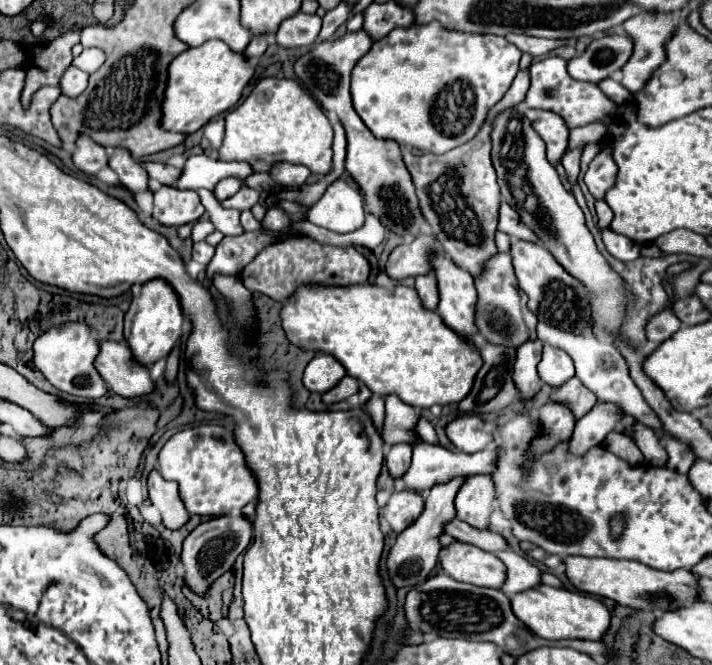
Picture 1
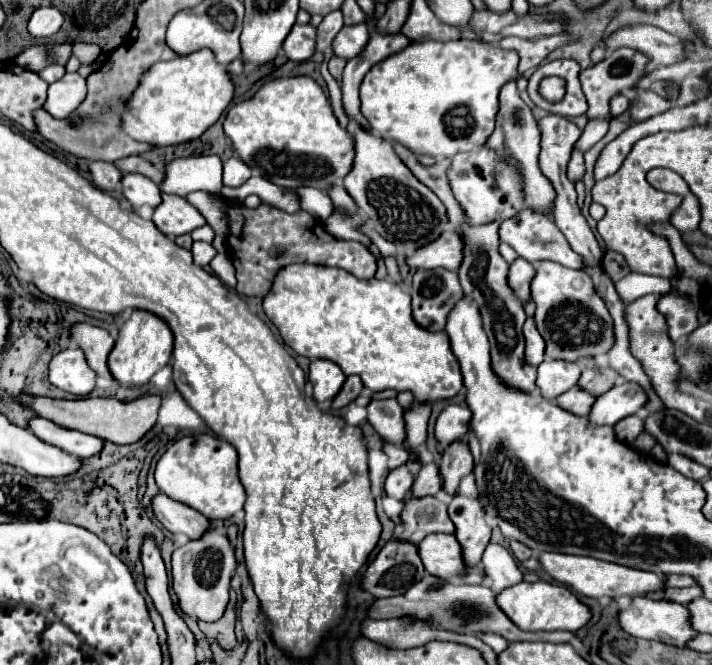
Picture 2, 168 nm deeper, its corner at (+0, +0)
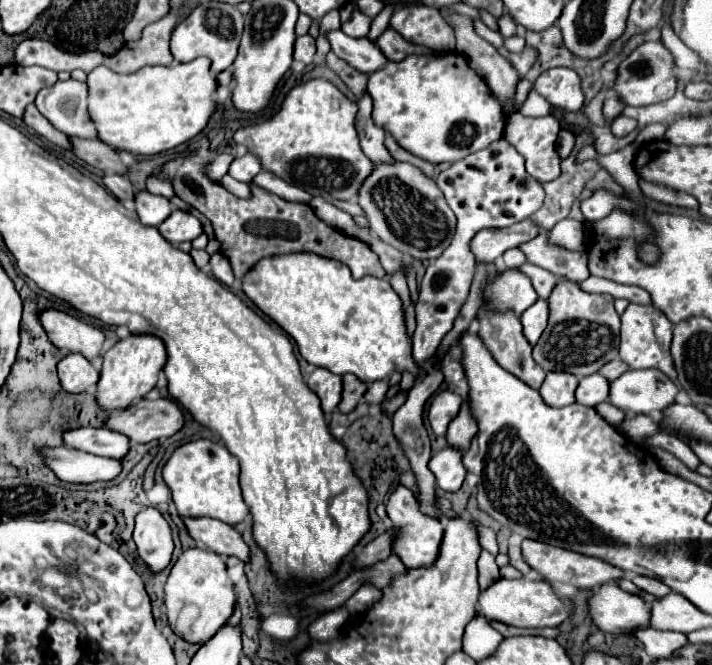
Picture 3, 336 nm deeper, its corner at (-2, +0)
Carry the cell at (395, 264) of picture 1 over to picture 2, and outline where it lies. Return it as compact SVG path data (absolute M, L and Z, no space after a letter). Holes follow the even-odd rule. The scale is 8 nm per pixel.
M447 230L439 236L439 240L427 244L425 248L419 248L413 256L407 258L407 264L413 268L449 268L457 270L463 262L463 240L459 232Z

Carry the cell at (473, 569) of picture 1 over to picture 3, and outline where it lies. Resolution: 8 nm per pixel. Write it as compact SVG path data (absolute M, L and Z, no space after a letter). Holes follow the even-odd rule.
M399 484L393 494L389 496L389 502L387 502L387 514L397 530L397 542L395 542L395 554L401 556L401 562L407 566L407 568L429 568L437 556L439 556L439 546L441 546L441 540L443 540L443 526L439 520L433 520L425 514L419 512L417 508L417 502L415 502L415 496L413 492Z

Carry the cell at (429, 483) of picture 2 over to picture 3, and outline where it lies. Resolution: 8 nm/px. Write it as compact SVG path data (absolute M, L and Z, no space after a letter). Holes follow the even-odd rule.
M445 448L439 454L435 454L429 460L429 470L435 476L437 488L447 490L447 492L457 492L463 484L463 478L467 474L463 462L461 462L461 450L457 448Z

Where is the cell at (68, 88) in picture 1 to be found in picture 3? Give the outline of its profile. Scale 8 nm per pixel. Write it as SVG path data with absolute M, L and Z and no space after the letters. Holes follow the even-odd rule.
M69 78L65 82L57 80L53 86L43 88L37 94L35 104L39 112L67 136L99 140L95 122L89 116L87 96L87 84Z

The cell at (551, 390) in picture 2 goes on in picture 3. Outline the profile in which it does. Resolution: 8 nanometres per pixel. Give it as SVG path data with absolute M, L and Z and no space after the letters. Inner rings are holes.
M549 372L539 392L549 406L561 408L575 402L577 384L579 384L579 378L569 372Z

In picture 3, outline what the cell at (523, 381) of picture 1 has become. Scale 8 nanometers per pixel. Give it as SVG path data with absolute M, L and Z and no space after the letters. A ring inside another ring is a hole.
M537 300L537 304L533 304L531 308L527 308L521 314L523 334L525 334L525 338L529 340L531 346L535 346L539 342L539 336L545 330L545 324L547 324L547 314L549 314L549 308L547 308L545 300Z

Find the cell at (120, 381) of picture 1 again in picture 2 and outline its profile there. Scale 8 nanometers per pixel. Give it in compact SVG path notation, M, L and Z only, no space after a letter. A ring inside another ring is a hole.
M85 322L73 324L69 332L71 332L71 338L77 342L77 346L83 350L87 364L95 370L95 374L111 380L111 372L107 368L107 356L115 340L109 336L109 332L99 326L85 324Z

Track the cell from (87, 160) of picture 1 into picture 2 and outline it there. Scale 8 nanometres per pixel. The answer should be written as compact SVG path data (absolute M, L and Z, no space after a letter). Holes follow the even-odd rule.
M89 162L91 168L91 176L95 186L99 186L101 190L117 190L119 188L119 180L123 178L123 174L119 172L119 168L115 164L109 162Z

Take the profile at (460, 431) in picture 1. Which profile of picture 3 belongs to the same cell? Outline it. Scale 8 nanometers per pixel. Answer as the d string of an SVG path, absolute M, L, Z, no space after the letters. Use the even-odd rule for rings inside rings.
M451 390L437 394L429 406L429 422L437 436L445 436L449 422L459 414L463 398Z

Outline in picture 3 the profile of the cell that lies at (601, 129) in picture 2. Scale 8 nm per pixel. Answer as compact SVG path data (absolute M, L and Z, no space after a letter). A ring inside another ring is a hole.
M609 96L609 98L605 100L605 104L603 104L603 116L605 116L607 120L617 118L617 116L621 114L621 110L623 110L623 104L621 104L621 100L619 100L617 96Z

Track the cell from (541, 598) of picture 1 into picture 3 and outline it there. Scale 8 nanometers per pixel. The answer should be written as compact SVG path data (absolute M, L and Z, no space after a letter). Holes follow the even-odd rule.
M525 578L519 580L497 580L493 588L485 590L479 596L479 612L489 620L501 620L509 626L519 628L545 628L545 626L561 626L569 618L569 610L565 602L553 592L551 584L545 580L531 582Z

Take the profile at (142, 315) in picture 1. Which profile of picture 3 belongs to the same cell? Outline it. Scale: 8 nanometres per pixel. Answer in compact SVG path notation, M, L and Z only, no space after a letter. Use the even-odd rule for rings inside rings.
M131 334L125 340L119 340L103 356L103 368L101 368L99 390L97 390L97 400L101 408L107 410L127 408L135 400L141 400L157 384L159 372L163 370L165 362L167 362L165 344L161 338L153 334Z

